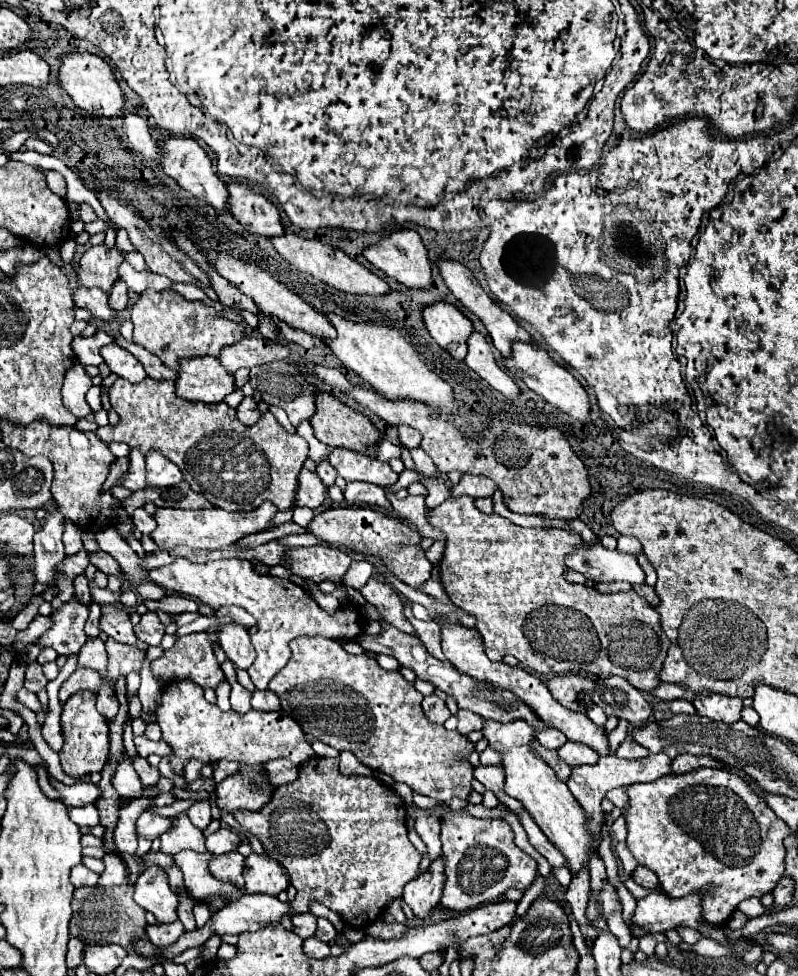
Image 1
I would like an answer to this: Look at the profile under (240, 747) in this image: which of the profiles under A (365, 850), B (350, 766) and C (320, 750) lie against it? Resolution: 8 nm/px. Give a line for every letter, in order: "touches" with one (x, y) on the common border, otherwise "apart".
A: touches (306, 761)
B: apart
C: touches (312, 748)

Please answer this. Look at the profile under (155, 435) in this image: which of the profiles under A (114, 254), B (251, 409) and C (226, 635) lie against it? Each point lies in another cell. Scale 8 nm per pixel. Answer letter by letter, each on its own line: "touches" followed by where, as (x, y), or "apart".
A: apart
B: touches (242, 422)
C: apart

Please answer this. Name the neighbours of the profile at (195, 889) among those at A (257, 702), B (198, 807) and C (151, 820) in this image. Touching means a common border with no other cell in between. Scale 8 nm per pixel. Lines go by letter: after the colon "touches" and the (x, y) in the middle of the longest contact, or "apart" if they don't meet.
A: apart
B: apart
C: apart

